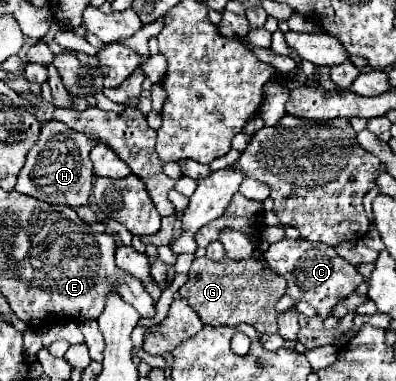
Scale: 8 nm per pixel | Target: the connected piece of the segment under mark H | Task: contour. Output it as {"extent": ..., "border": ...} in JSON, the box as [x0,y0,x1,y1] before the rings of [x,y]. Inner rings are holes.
{"extent":[16,122,96,208],"border":[[[48,122],[42,126],[40,142],[36,142],[32,154],[28,154],[28,164],[20,172],[16,190],[32,198],[44,200],[48,204],[64,204],[70,208],[88,206],[92,192],[92,162],[90,150],[96,142],[86,134],[70,130],[62,122]]]}

